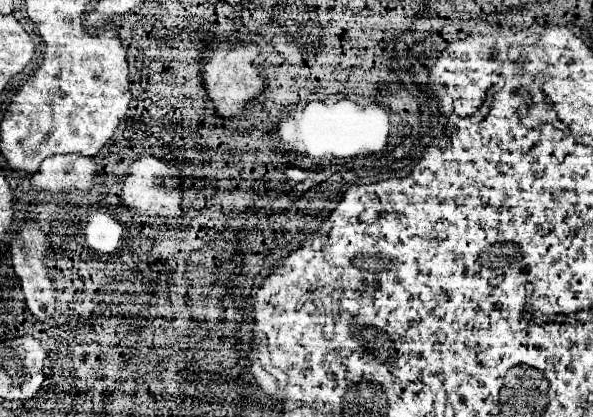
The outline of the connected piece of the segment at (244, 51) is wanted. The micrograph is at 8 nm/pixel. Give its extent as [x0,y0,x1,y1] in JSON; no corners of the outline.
[201,41,265,119]

